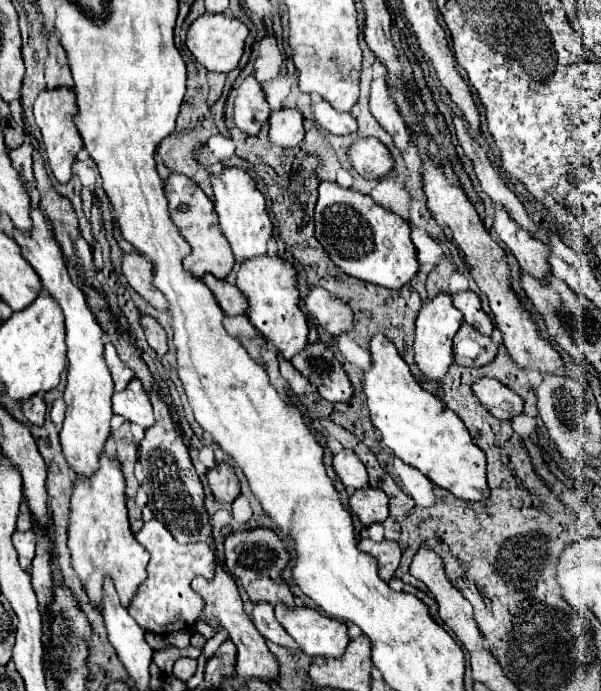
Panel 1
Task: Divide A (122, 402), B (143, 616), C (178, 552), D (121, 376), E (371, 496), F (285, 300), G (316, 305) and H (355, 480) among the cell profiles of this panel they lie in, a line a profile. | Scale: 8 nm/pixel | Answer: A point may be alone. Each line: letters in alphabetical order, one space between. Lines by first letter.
A
B C
D
E
F
G
H

